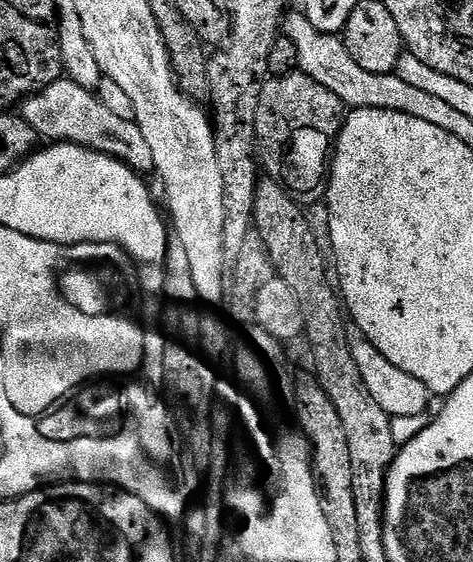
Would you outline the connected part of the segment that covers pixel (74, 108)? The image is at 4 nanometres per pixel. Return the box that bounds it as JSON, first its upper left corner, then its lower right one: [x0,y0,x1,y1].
[19,76,153,172]

